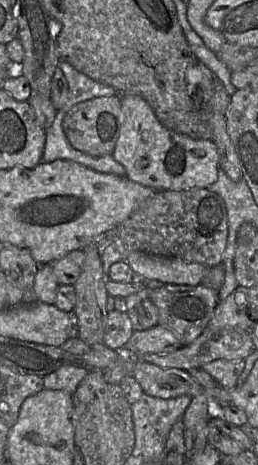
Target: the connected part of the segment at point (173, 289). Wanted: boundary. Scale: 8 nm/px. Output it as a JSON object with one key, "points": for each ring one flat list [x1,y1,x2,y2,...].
{"points":[[107,279,106,290,109,296,127,297,144,291,149,300,159,311,158,324,171,330,179,339,181,345,192,343,207,327,214,310,218,305,218,293,212,288,199,284,196,286,166,284,161,288,148,288,143,283,115,282]]}

